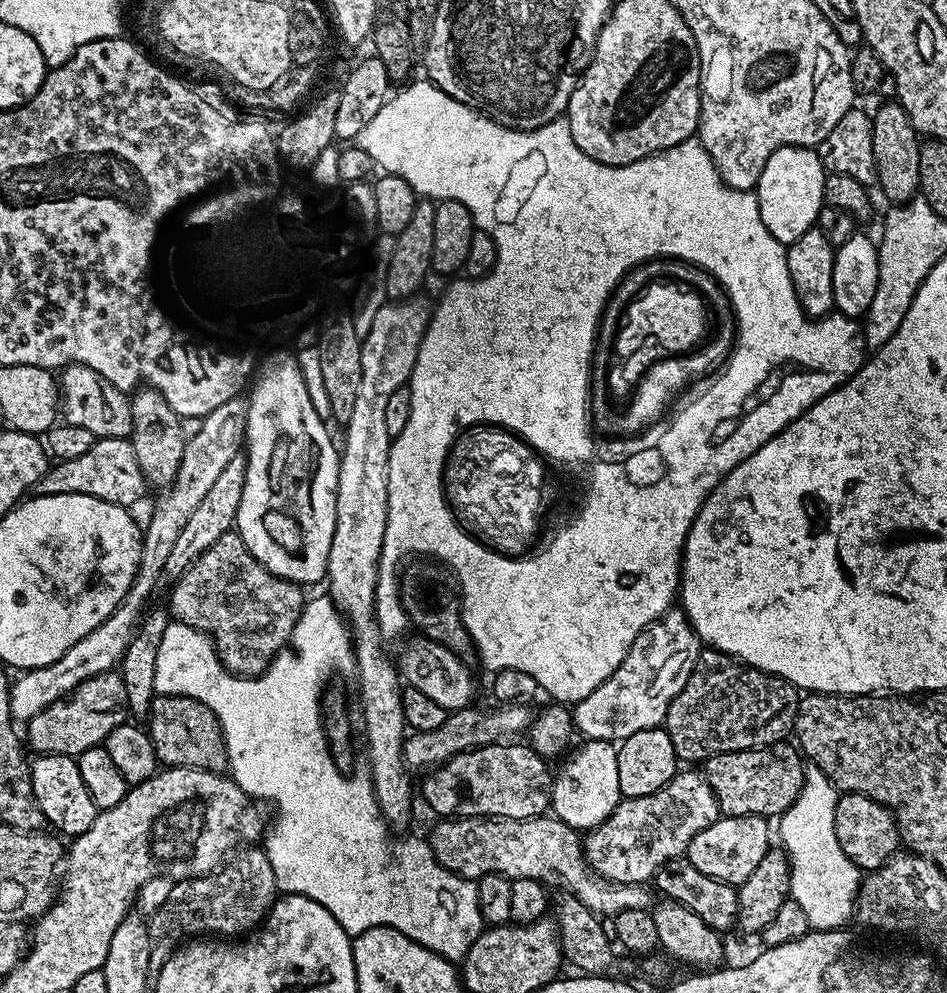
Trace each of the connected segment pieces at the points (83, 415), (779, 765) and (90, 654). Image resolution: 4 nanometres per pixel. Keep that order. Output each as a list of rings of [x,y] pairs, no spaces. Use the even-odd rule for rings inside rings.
[[[67,364],[58,376],[60,389],[59,411],[63,423],[82,426],[98,438],[128,438],[132,435],[132,401],[118,390],[102,374],[90,370],[90,366]]]
[[[781,742],[767,748],[711,756],[703,761],[702,771],[724,816],[779,818],[792,805],[794,798],[798,798],[804,785],[805,767],[797,745]]]
[[[243,395],[230,398],[230,402],[222,402],[218,410],[203,416],[202,428],[192,438],[186,441],[182,462],[178,466],[178,474],[172,483],[159,493],[156,500],[156,509],[148,520],[148,529],[145,527],[140,542],[140,565],[136,576],[132,579],[130,590],[124,599],[116,605],[108,617],[102,621],[86,638],[74,642],[62,658],[50,662],[41,668],[30,668],[19,673],[20,676],[11,681],[8,697],[13,721],[26,722],[34,718],[46,706],[64,699],[82,682],[94,678],[103,672],[113,671],[126,654],[126,646],[132,640],[132,633],[136,631],[146,609],[149,607],[148,599],[155,593],[154,582],[166,563],[166,558],[174,550],[174,542],[178,542],[178,534],[182,534],[182,526],[190,522],[190,514],[206,498],[210,486],[218,479],[218,474],[226,470],[230,458],[241,455],[244,444],[244,431],[248,418],[248,407]]]

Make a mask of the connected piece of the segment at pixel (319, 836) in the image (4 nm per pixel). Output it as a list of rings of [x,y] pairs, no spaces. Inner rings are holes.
[[[309,599],[305,603],[288,645],[274,657],[272,665],[261,676],[241,678],[226,671],[216,655],[216,645],[212,643],[211,636],[199,632],[194,626],[168,623],[166,634],[162,634],[162,646],[158,646],[156,691],[161,696],[189,696],[210,706],[220,724],[220,733],[224,735],[232,779],[252,799],[260,802],[272,800],[279,814],[265,835],[264,849],[274,869],[276,887],[281,893],[308,896],[318,902],[350,936],[360,935],[366,929],[397,928],[439,956],[453,962],[463,961],[485,927],[475,883],[441,866],[427,839],[408,836],[396,845],[388,844],[390,828],[376,804],[371,779],[367,775],[348,776],[352,774],[345,774],[337,768],[336,759],[332,757],[332,749],[324,734],[322,715],[322,693],[326,688],[324,672],[337,668],[340,672],[351,673],[354,657],[350,629],[344,617],[337,612],[331,599],[323,599]],[[386,866],[390,869],[386,872],[387,890],[380,898],[384,916],[380,916],[376,909],[380,892],[376,887],[384,880],[380,867]]]

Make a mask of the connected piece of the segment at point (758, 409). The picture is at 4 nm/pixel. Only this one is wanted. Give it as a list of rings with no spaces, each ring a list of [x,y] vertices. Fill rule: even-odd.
[[[421,78],[413,79],[403,85],[404,92],[389,95],[384,101],[382,110],[370,118],[370,126],[356,135],[355,143],[362,150],[370,154],[376,166],[385,173],[406,178],[417,197],[427,198],[433,202],[441,200],[457,200],[470,210],[479,231],[490,234],[494,238],[498,258],[492,271],[487,276],[479,278],[460,278],[457,284],[452,284],[444,292],[440,305],[434,308],[428,321],[428,329],[422,338],[420,353],[416,359],[416,365],[412,371],[410,387],[412,389],[412,409],[406,426],[401,430],[392,442],[390,458],[388,459],[388,521],[386,522],[386,534],[384,545],[380,555],[380,573],[376,579],[376,621],[380,627],[381,637],[385,641],[400,636],[404,631],[409,631],[410,621],[404,613],[404,605],[400,603],[400,576],[398,569],[400,560],[409,558],[435,558],[441,565],[447,566],[454,573],[458,581],[458,592],[462,597],[462,611],[464,625],[468,631],[469,641],[474,645],[474,652],[480,655],[480,660],[491,670],[513,668],[530,674],[534,682],[540,684],[545,693],[553,696],[553,701],[561,705],[574,706],[582,698],[586,698],[626,658],[630,646],[638,638],[640,632],[656,623],[656,620],[673,607],[680,590],[680,562],[684,559],[684,543],[690,534],[690,526],[703,506],[705,498],[720,485],[726,474],[734,470],[750,454],[754,454],[770,438],[774,438],[784,428],[794,422],[807,408],[817,404],[827,392],[841,387],[844,381],[852,375],[856,369],[861,368],[866,359],[866,345],[861,325],[853,317],[839,314],[829,314],[823,318],[805,316],[798,298],[794,294],[794,286],[790,282],[790,270],[786,266],[786,248],[779,244],[766,230],[762,222],[760,207],[756,201],[755,191],[743,192],[729,186],[721,176],[716,173],[714,162],[710,154],[700,145],[699,139],[683,140],[678,146],[668,148],[664,152],[656,152],[652,156],[642,158],[638,162],[630,162],[626,166],[610,166],[590,158],[590,154],[582,154],[570,134],[570,126],[567,119],[552,120],[549,124],[543,124],[540,128],[509,128],[501,124],[499,120],[484,115],[483,112],[470,107],[469,104],[458,102],[450,98],[441,88],[437,88],[431,80]],[[652,252],[680,252],[680,256],[692,256],[692,265],[708,264],[715,272],[720,272],[720,280],[732,288],[732,296],[736,296],[736,308],[740,308],[740,320],[737,330],[740,331],[740,349],[734,350],[724,365],[726,374],[716,388],[708,391],[708,396],[696,400],[688,412],[680,412],[680,420],[672,424],[672,432],[664,436],[664,456],[668,456],[668,468],[672,468],[672,476],[668,476],[668,484],[660,484],[660,488],[632,488],[632,484],[625,482],[624,477],[616,468],[604,468],[597,470],[594,482],[586,485],[588,493],[584,496],[584,505],[572,517],[570,526],[562,530],[554,542],[542,554],[527,556],[517,559],[515,556],[499,556],[489,554],[477,547],[477,543],[470,537],[457,531],[454,522],[448,519],[444,504],[441,504],[440,488],[437,487],[437,471],[446,455],[446,446],[450,437],[456,432],[458,422],[472,423],[474,420],[503,421],[512,425],[512,428],[520,428],[528,440],[536,440],[543,448],[545,454],[560,456],[560,460],[576,460],[582,462],[582,458],[588,457],[588,432],[584,432],[584,420],[590,415],[588,409],[588,367],[592,364],[592,347],[596,344],[596,323],[602,320],[600,313],[600,300],[605,300],[604,292],[612,285],[612,280],[632,264],[632,260],[640,260],[640,256],[652,256]]]

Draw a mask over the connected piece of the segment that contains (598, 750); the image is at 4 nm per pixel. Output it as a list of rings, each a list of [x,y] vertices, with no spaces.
[[[587,740],[581,743],[581,747],[575,748],[565,757],[566,762],[563,764],[560,772],[557,771],[553,779],[552,786],[552,803],[551,809],[557,819],[564,824],[570,825],[579,832],[588,832],[601,824],[609,814],[620,803],[620,787],[618,786],[618,764],[617,764],[617,747],[608,740]]]

